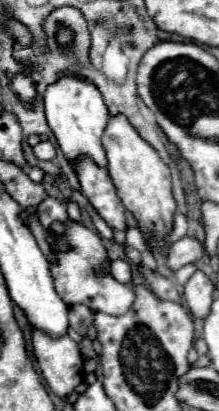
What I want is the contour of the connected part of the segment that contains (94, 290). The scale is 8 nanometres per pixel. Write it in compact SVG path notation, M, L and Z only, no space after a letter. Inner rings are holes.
M64 221L64 233L54 233L48 231L52 239L62 239L70 245L68 251L54 251L56 261L50 261L50 273L54 277L54 287L56 293L62 297L62 301L66 305L76 305L82 303L86 305L90 311L102 311L108 315L124 315L134 299L134 285L132 283L120 283L114 279L114 275L110 273L110 259L108 253L98 237L98 233L94 233L92 229L88 229L86 225L78 223L78 221Z

